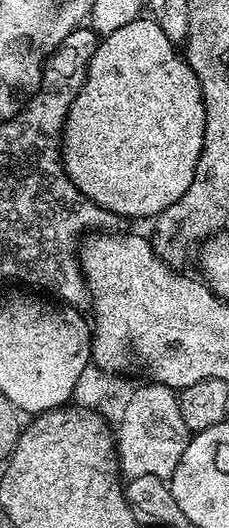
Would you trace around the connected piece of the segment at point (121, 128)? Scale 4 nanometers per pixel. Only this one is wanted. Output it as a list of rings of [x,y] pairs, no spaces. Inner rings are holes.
[[[139,16],[117,31],[103,35],[89,60],[88,75],[64,123],[62,151],[65,172],[82,195],[121,220],[155,219],[157,214],[170,208],[186,188],[190,188],[194,168],[198,168],[206,128],[202,88],[187,57],[176,50],[179,50],[177,43],[172,42],[149,16]]]

